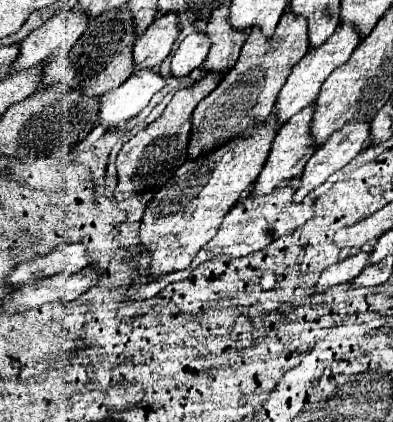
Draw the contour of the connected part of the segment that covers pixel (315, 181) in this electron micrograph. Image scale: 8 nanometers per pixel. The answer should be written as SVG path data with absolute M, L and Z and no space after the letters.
M350 120L348 124L344 124L344 128L336 130L308 160L302 174L302 186L296 190L294 200L300 202L306 194L324 184L330 174L346 166L364 148L364 142L368 142L368 138L370 138L368 122Z

